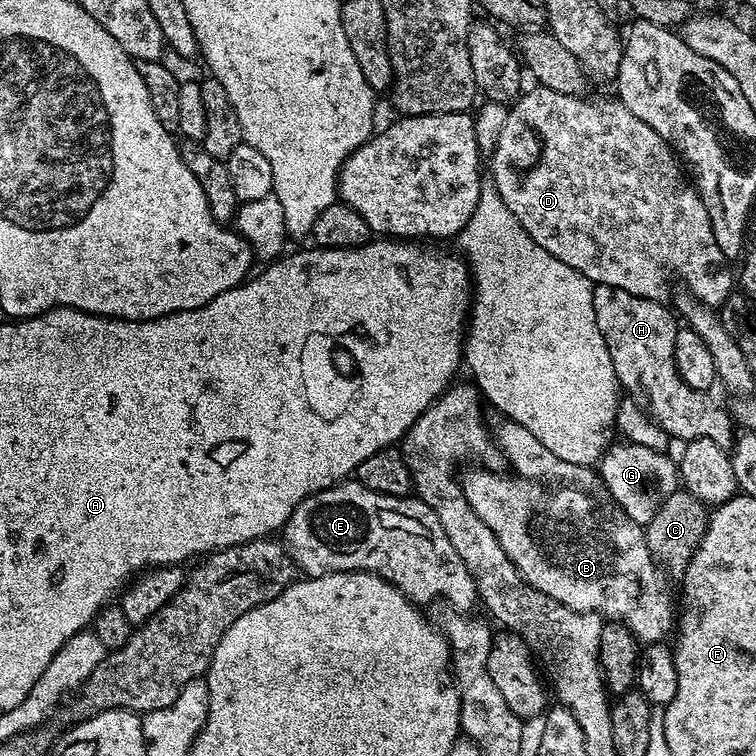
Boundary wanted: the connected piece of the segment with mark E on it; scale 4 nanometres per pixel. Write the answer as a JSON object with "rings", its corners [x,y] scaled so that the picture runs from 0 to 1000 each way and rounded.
{"rings":[[[462,632],[440,646],[406,656],[376,693],[373,718],[381,726],[388,746],[403,763],[435,762],[448,757],[492,757],[521,774],[552,802],[562,802],[570,794],[589,794],[603,803],[599,806],[604,811],[619,812],[632,799],[630,767],[622,754],[616,754],[616,743],[606,738],[606,728],[601,728],[595,712],[590,712],[590,701],[585,701],[579,680],[574,680],[563,664],[544,655],[500,653],[479,643],[470,632]]]}

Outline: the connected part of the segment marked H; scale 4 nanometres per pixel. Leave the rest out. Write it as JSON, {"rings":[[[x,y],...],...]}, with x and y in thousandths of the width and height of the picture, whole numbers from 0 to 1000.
{"rings":[[[791,376],[784,380],[783,388],[788,430],[802,452],[802,463],[807,466],[807,479],[812,481],[812,495],[821,515],[827,520],[848,519],[857,550],[890,583],[939,579],[939,585],[950,585],[950,590],[967,594],[971,586],[967,549],[959,541],[956,545],[937,519],[907,511],[897,495],[892,479],[896,419],[888,411],[884,414],[874,398],[844,394],[844,389],[828,389],[828,384],[817,384],[812,378]]]}

